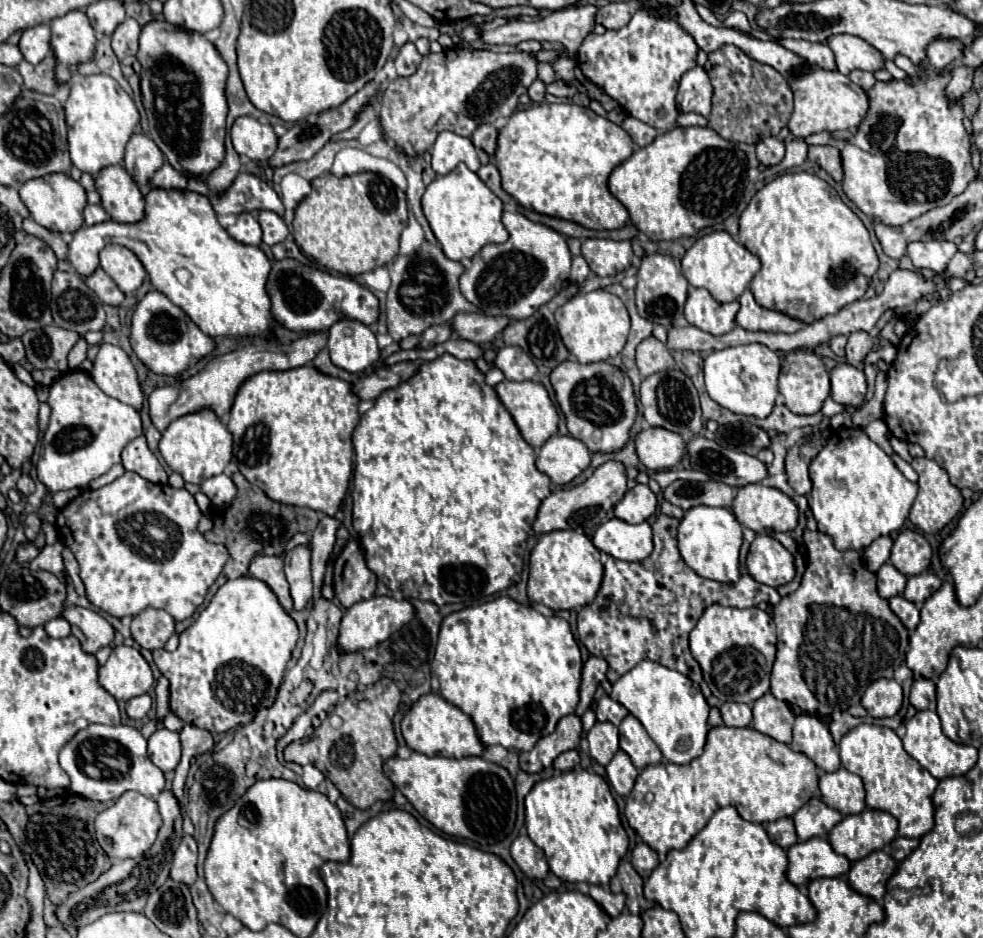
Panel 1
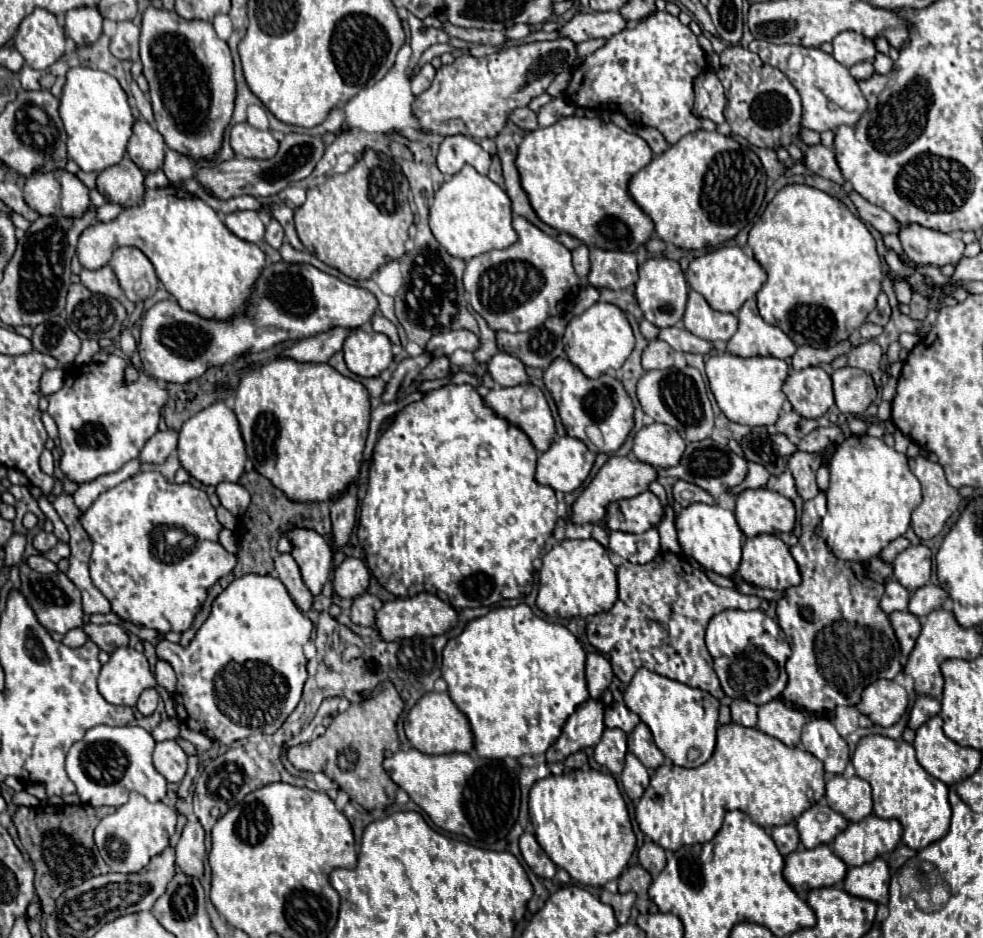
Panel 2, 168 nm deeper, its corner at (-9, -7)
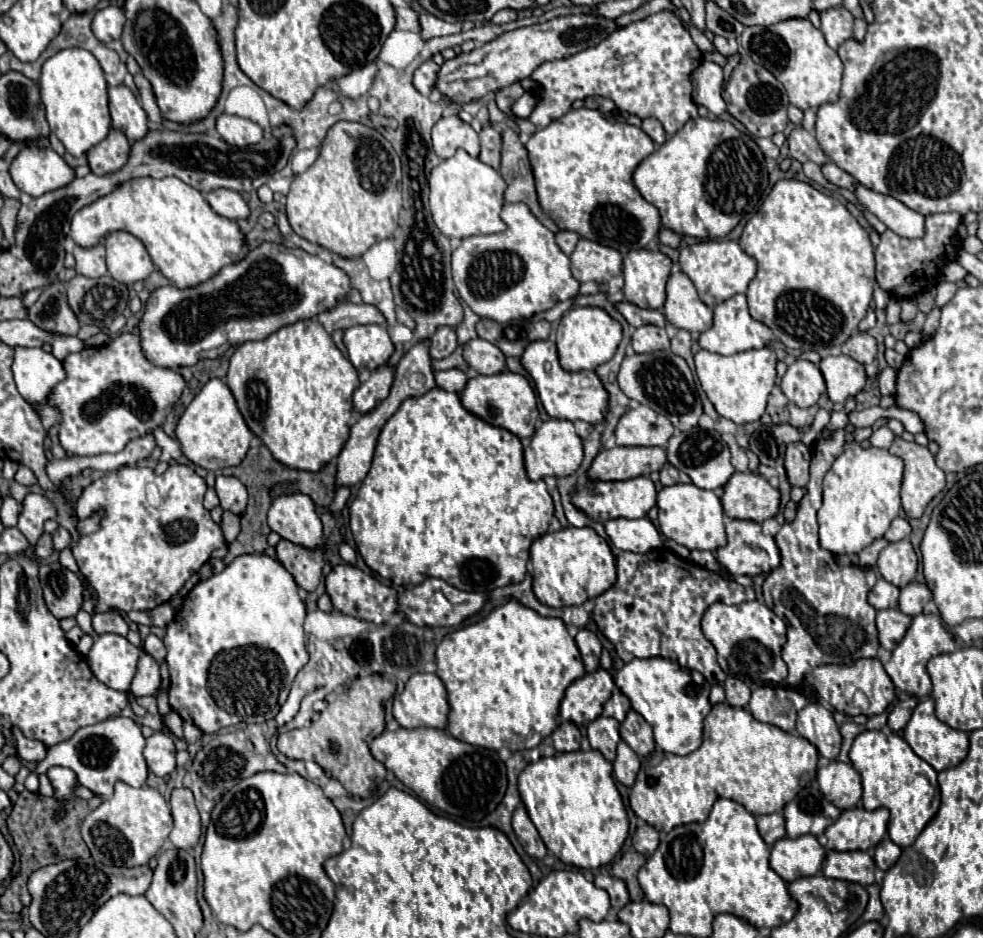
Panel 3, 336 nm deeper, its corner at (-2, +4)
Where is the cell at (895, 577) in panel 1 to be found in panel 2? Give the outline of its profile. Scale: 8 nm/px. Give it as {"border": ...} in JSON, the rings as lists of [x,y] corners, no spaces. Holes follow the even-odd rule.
{"border":[[[892,579],[890,583],[886,583],[886,593],[880,601],[880,607],[886,615],[890,615],[894,611],[906,611],[908,599],[910,599],[908,589],[904,589],[896,579]]]}

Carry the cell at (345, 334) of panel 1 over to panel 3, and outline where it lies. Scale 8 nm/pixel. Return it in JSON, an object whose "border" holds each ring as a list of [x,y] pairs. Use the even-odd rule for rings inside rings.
{"border":[[[381,324],[347,328],[343,342],[347,346],[349,360],[357,370],[377,370],[389,360],[395,350],[387,328]]]}

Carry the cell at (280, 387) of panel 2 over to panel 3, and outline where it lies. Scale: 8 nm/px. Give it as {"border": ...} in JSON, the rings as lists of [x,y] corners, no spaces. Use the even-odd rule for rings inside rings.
{"border":[[[299,320],[265,340],[243,342],[229,360],[227,386],[235,392],[237,406],[251,432],[287,468],[319,472],[343,450],[353,416],[351,396],[359,378],[319,322]]]}

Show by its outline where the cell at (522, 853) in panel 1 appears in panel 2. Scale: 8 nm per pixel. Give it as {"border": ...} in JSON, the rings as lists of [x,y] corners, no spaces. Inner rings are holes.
{"border":[[[526,831],[526,833],[520,837],[520,851],[522,851],[522,857],[524,857],[524,861],[528,863],[528,867],[530,867],[538,877],[544,877],[544,879],[552,879],[552,877],[554,877],[556,865],[550,861],[550,857],[546,855],[546,851],[538,845],[534,833]]]}

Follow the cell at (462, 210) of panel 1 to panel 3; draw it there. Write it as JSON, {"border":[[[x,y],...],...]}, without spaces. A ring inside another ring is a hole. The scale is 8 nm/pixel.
{"border":[[[457,150],[453,158],[443,160],[431,170],[429,188],[433,222],[445,236],[463,240],[477,234],[497,234],[507,228],[499,216],[503,208],[503,192],[507,188],[505,180],[497,170],[483,164],[479,158],[469,156],[465,150]]]}

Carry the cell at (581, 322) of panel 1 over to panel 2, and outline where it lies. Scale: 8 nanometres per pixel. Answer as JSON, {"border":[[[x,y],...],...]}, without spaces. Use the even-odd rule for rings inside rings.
{"border":[[[610,303],[592,305],[582,315],[574,317],[564,333],[564,351],[568,355],[568,361],[576,365],[590,379],[598,379],[604,373],[620,369],[622,363],[632,353],[632,349],[634,349],[632,327],[624,311],[620,311],[616,305]]]}

